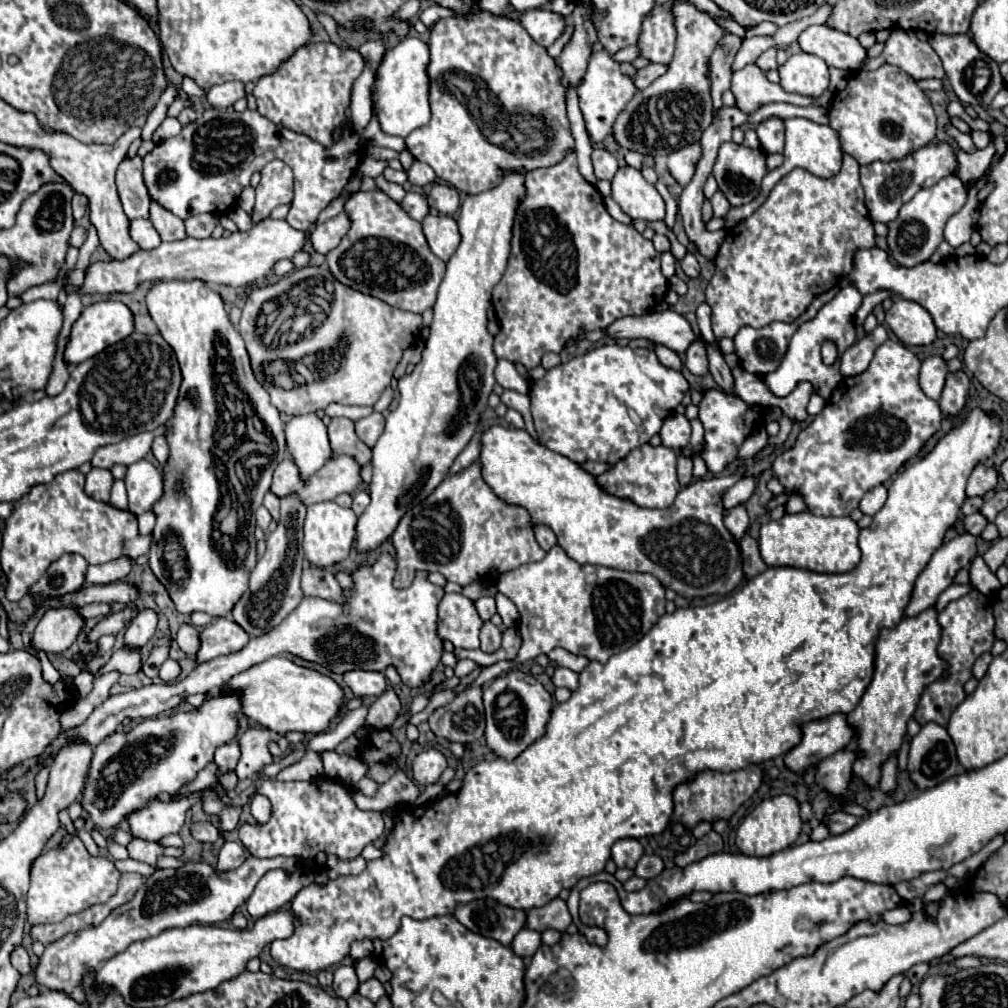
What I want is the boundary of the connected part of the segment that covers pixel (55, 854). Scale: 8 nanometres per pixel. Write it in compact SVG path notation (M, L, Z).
M74 838L64 850L50 850L34 861L28 890L28 922L48 924L62 922L66 916L86 910L88 906L106 902L118 890L120 872L108 858L88 854L80 838Z

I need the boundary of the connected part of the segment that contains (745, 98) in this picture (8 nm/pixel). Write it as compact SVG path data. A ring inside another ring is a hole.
M748 64L742 70L734 72L732 92L736 96L736 106L748 114L758 110L760 106L772 104L772 102L788 102L788 104L796 104L796 106L818 104L822 108L828 108L832 104L832 96L834 96L830 90L826 90L820 98L804 98L804 96L788 94L782 90L780 84L772 84L756 64Z

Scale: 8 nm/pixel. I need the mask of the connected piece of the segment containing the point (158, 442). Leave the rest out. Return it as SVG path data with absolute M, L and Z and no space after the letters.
M156 436L156 438L154 438L154 442L152 442L152 454L156 456L156 460L158 460L160 464L166 462L166 458L168 458L168 446L166 446L166 442L164 442L164 436Z

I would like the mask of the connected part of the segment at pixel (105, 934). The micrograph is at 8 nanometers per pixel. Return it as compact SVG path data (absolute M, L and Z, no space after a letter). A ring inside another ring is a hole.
M246 858L246 862L232 872L212 870L202 862L186 862L180 870L156 870L140 886L132 902L116 908L102 924L84 928L76 934L68 934L46 946L40 962L36 966L38 984L70 994L78 1004L84 1004L82 982L92 974L102 962L126 950L132 942L158 936L168 928L184 928L190 924L218 924L232 918L234 910L240 908L256 888L258 880L268 872L282 868L292 872L296 868L296 858Z

